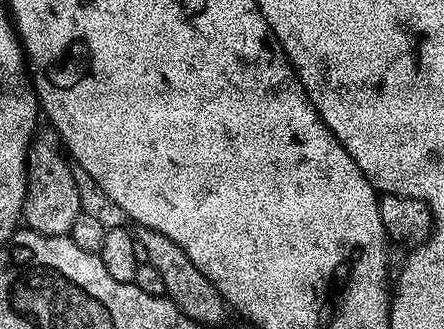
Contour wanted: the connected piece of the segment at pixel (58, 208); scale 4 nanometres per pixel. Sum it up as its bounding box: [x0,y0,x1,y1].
[21,132,82,237]

